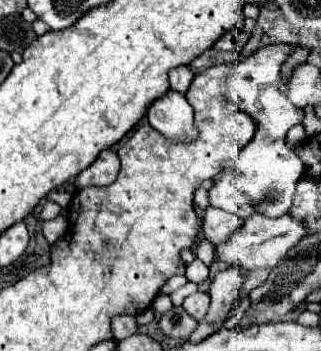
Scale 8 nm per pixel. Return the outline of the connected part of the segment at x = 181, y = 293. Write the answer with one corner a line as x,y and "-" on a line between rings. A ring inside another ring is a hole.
188,282
170,294
171,301
174,306
179,307
182,306
185,298
190,296
190,294
194,294
198,290
198,284
194,284
194,282

